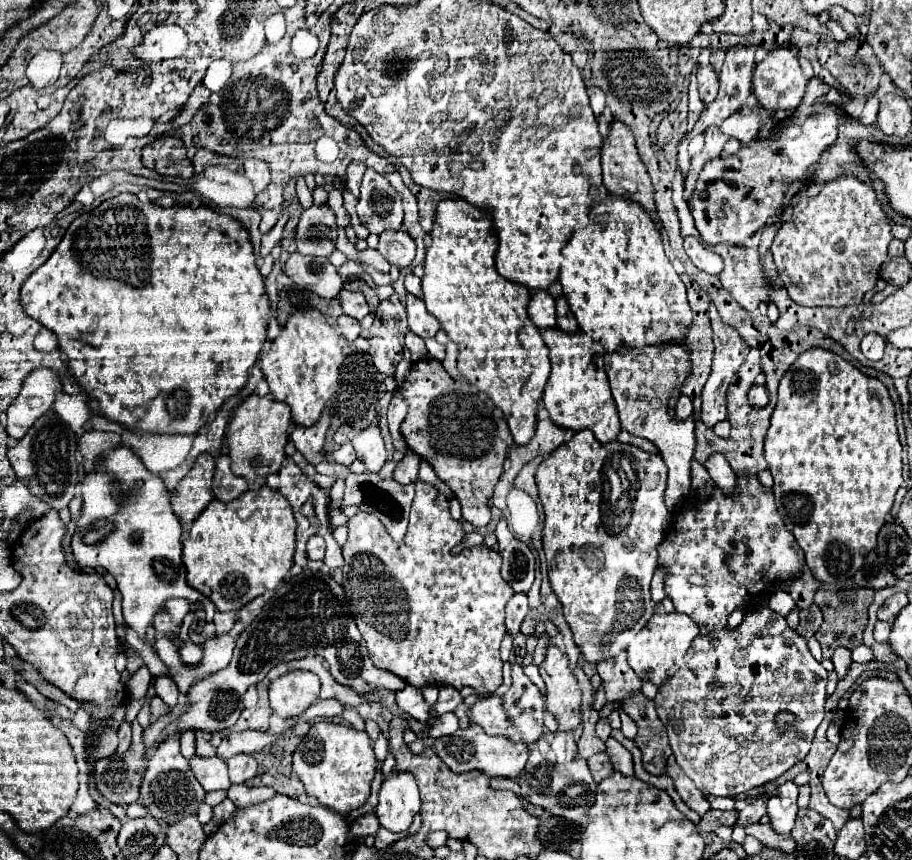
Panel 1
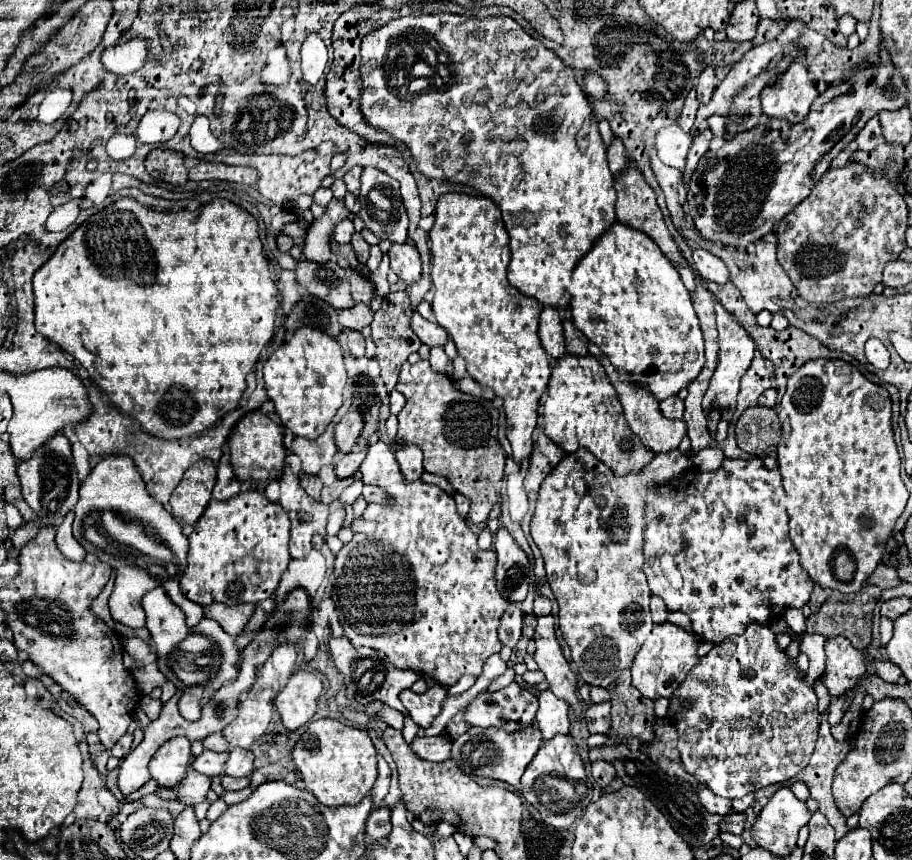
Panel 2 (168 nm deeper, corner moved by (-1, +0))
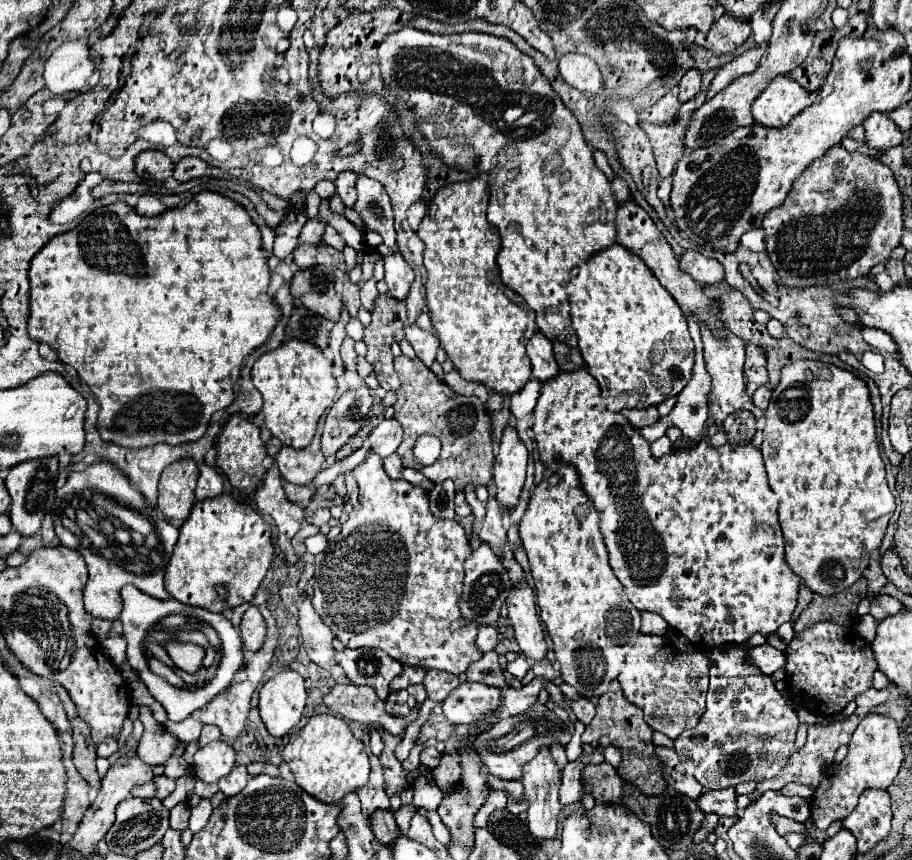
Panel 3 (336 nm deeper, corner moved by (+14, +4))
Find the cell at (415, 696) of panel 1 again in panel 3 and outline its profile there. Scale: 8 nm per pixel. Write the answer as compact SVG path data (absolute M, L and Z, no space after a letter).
M406 690L390 692L390 696L386 700L386 710L388 710L388 714L392 714L396 718L406 718L412 712L412 708L408 706L408 692Z

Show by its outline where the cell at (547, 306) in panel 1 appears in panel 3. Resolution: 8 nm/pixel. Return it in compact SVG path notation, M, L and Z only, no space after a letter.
M534 332L534 336L530 338L530 342L526 344L526 354L532 362L532 376L538 378L540 382L550 380L558 374L558 364L554 360L554 352L552 352L552 342L542 334L542 332Z

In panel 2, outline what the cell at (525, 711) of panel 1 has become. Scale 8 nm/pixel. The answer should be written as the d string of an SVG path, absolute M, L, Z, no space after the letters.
M517 682L499 692L481 692L467 708L465 722L469 726L491 728L499 726L507 732L523 730L537 714L539 702L529 690L521 690Z

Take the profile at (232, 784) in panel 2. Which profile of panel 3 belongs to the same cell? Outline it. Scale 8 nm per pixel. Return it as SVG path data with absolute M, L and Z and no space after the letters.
M234 766L228 776L220 778L218 786L220 786L220 790L222 790L226 796L234 796L234 794L238 794L238 792L246 786L248 778L250 778L250 776L248 776L248 772L246 772L246 766Z

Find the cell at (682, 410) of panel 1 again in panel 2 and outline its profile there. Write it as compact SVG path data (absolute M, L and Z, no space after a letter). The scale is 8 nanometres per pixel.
M675 396L675 398L667 398L667 400L659 402L659 410L661 410L661 414L663 414L665 418L669 418L669 420L679 420L679 418L683 418L685 406L683 406L683 402Z

